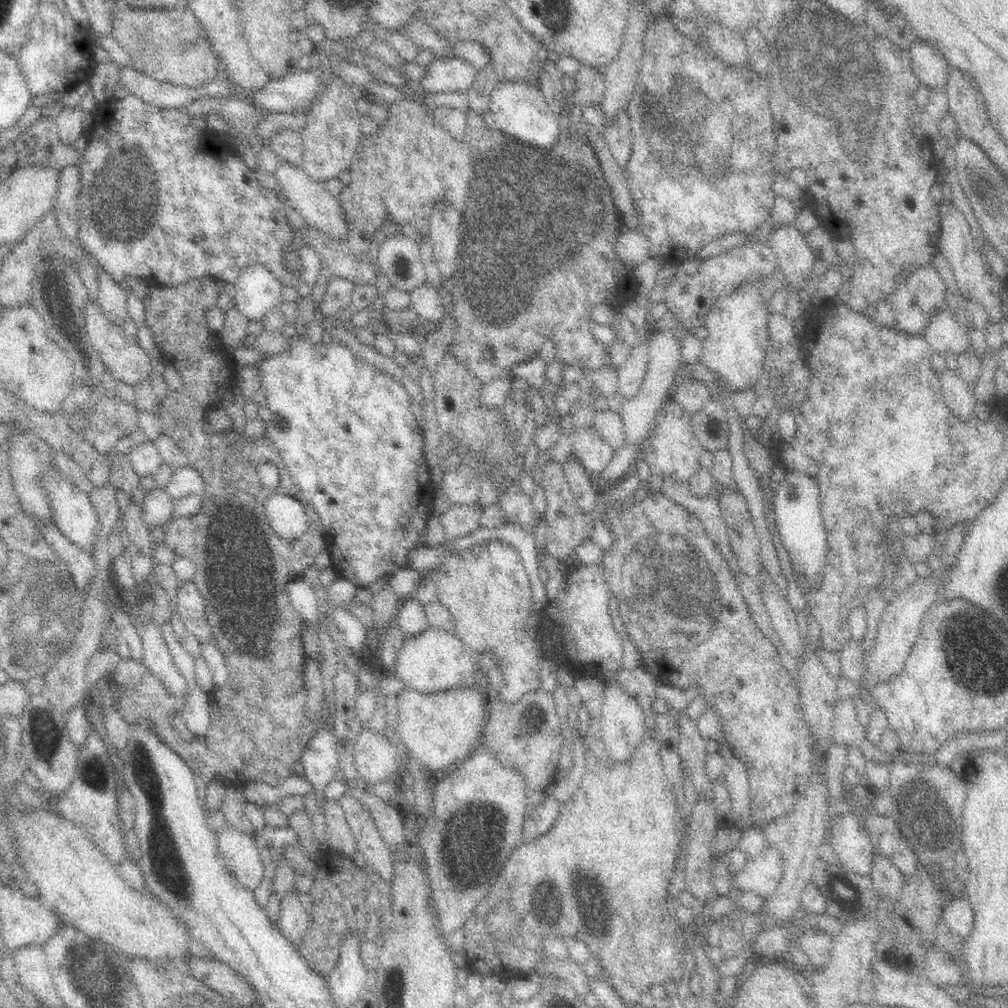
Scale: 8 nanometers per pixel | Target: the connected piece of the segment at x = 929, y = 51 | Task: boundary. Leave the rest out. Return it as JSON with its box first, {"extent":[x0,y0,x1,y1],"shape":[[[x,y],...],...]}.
{"extent":[908,40,951,92],"shape":[[[916,40],[908,50],[912,60],[913,72],[918,77],[919,83],[929,92],[944,92],[948,86],[951,70],[946,65],[940,51],[931,44]]]}

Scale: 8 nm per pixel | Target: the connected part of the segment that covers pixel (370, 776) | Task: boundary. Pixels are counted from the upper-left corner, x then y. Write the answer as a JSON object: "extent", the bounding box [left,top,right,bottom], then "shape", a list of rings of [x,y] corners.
{"extent":[353,728,400,784],"shape":[[[361,728],[353,748],[355,769],[363,782],[376,784],[390,779],[391,774],[397,773],[396,764],[400,754],[392,746],[392,738],[375,735]]]}

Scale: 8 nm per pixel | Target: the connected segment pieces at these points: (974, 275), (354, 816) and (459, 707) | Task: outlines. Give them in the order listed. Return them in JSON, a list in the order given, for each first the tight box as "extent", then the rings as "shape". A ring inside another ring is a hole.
[{"extent":[938,202,1004,324],"shape":[[[950,202],[940,204],[938,208],[940,209],[942,218],[940,226],[941,250],[953,272],[955,286],[966,299],[970,298],[972,302],[984,304],[984,308],[986,308],[986,312],[988,312],[986,316],[989,322],[991,324],[998,324],[1001,320],[1001,312],[1003,311],[1001,308],[1001,298],[1004,291],[1004,280],[1002,280],[1002,277],[998,277],[994,274],[984,262],[984,258],[982,258],[983,253],[980,253],[980,251],[976,249],[976,242],[978,240],[972,237],[972,230],[962,215],[962,212],[958,210],[957,207],[950,206]],[[974,294],[982,294],[982,298],[980,298],[980,296],[976,298]]]},{"extent":[339,793,394,883],"shape":[[[349,793],[342,796],[339,802],[347,826],[355,838],[355,846],[362,852],[366,865],[373,866],[378,876],[391,883],[394,872],[389,847],[381,837],[368,807]]]},{"extent":[398,690,486,777],"shape":[[[414,690],[402,692],[398,698],[398,710],[402,724],[400,736],[410,754],[414,754],[436,777],[452,769],[452,764],[472,756],[479,746],[482,718],[486,718],[486,702],[476,692],[442,692],[442,694],[420,694]]]}]

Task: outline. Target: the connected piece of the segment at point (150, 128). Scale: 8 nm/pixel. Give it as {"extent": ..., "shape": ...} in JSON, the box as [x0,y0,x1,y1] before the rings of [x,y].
{"extent":[76,94,320,303],"shape":[[[128,94],[125,99],[120,101],[108,98],[103,104],[98,104],[92,113],[93,127],[90,134],[87,135],[87,148],[78,161],[78,165],[80,165],[80,196],[76,221],[82,246],[86,251],[94,254],[99,261],[100,267],[114,275],[122,285],[124,285],[123,280],[126,275],[138,277],[138,279],[142,279],[149,284],[160,285],[172,285],[185,282],[188,279],[212,275],[227,289],[235,282],[244,268],[259,264],[266,267],[268,272],[271,272],[279,280],[283,288],[287,286],[295,288],[297,294],[295,303],[310,298],[313,292],[316,271],[320,267],[320,259],[318,254],[316,254],[316,250],[306,242],[303,244],[303,248],[300,250],[300,257],[302,257],[304,272],[298,278],[295,278],[295,276],[292,276],[285,270],[284,264],[281,263],[281,248],[284,248],[284,245],[288,244],[294,235],[294,228],[289,226],[289,216],[285,206],[282,206],[273,191],[268,191],[260,184],[256,170],[246,166],[239,154],[226,143],[224,136],[218,136],[209,130],[205,132],[198,131],[192,125],[192,120],[186,116],[182,107],[180,109],[162,110],[157,106],[150,106],[138,100],[131,94]]]}

